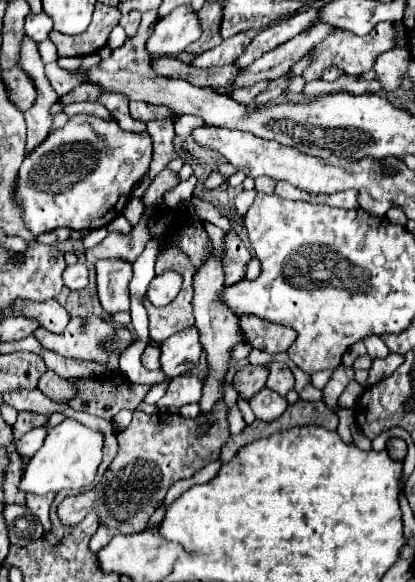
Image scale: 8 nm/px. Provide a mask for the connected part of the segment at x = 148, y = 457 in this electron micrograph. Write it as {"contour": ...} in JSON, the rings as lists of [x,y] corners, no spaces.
{"contour":[[[225,401],[215,403],[213,411],[209,413],[209,431],[205,431],[203,435],[203,417],[185,419],[181,415],[147,415],[137,409],[133,413],[131,425],[125,431],[117,433],[119,453],[113,459],[111,467],[105,471],[103,485],[99,481],[91,491],[75,497],[65,497],[63,503],[57,507],[61,523],[77,525],[85,519],[87,513],[97,511],[99,527],[89,541],[91,551],[99,551],[119,533],[139,533],[141,529],[145,529],[157,503],[165,499],[167,489],[177,479],[193,477],[199,469],[219,459],[221,447],[231,435],[227,413],[229,407],[225,405]]]}

